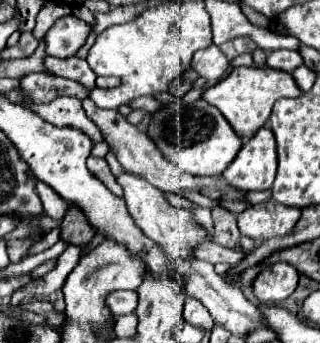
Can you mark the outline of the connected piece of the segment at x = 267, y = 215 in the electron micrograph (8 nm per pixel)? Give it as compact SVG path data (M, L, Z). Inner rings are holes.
M273 198L245 208L239 216L239 230L243 236L253 238L257 244L275 236L285 236L293 230L301 216L301 210L293 206L281 206Z

